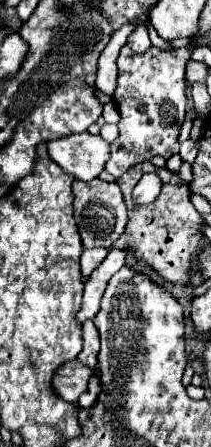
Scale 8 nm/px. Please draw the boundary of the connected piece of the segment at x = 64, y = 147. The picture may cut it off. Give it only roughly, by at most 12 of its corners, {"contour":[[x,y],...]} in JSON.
{"contour":[[89,131],[47,143],[49,157],[75,179],[99,177],[109,143]]}

